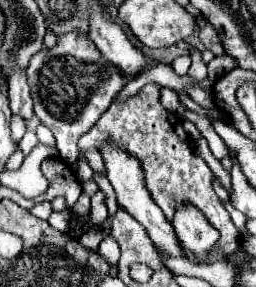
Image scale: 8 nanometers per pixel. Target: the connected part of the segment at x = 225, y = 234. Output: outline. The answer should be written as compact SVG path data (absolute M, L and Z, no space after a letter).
M150 83L144 85L126 103L112 103L110 109L100 117L100 121L86 135L80 137L80 149L98 149L100 143L108 143L108 139L112 139L112 143L120 143L120 147L124 147L132 157L140 159L144 167L146 187L154 197L154 203L164 211L164 215L168 215L168 221L172 221L176 203L180 201L194 203L198 209L202 209L208 221L220 231L220 241L216 247L218 253L210 257L212 261L216 261L220 253L232 253L238 249L238 231L218 195L214 193L212 171L204 163L204 159L194 153L192 141L182 129L182 119L166 111L160 103L160 89L162 87L158 83Z

